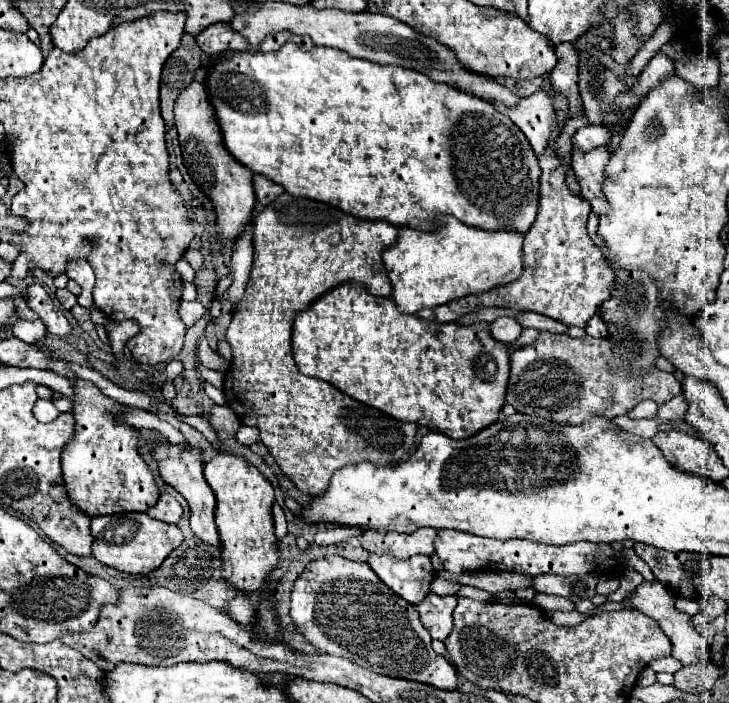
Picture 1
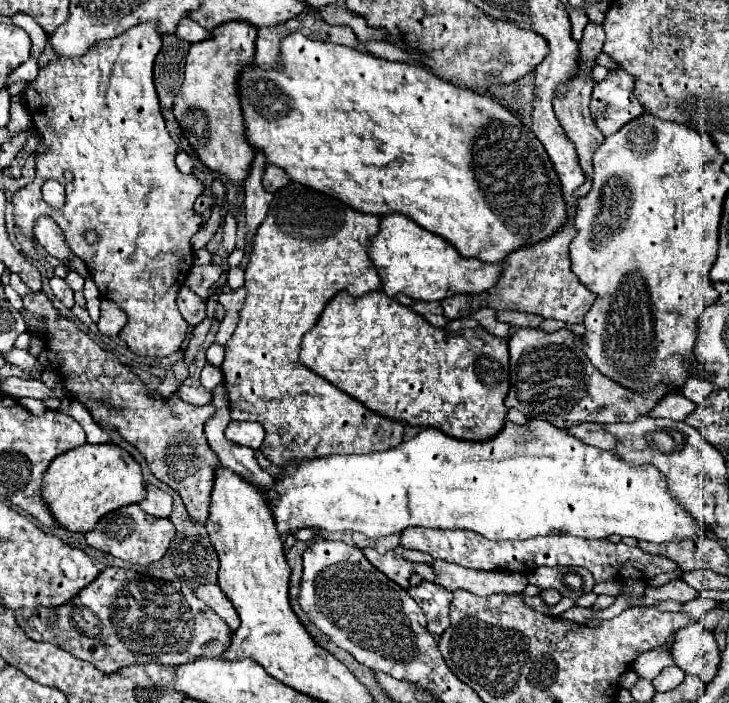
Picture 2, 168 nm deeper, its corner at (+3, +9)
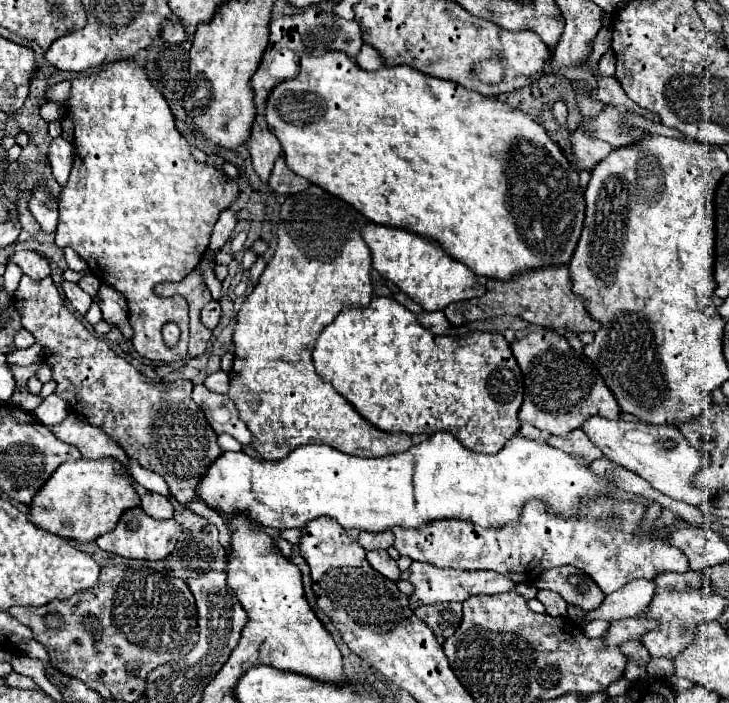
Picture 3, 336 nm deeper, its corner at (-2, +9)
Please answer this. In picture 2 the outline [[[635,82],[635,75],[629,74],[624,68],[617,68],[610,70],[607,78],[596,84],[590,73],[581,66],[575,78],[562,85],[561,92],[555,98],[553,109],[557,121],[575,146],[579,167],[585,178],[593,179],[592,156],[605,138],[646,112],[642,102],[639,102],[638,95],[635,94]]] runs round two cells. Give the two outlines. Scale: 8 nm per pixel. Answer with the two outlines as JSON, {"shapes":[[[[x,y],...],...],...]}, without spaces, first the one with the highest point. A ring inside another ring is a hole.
{"shapes":[[[[581,66],[575,78],[572,78],[570,82],[566,82],[566,85],[562,85],[561,92],[553,103],[557,121],[559,121],[559,124],[563,127],[565,135],[571,140],[572,145],[575,146],[580,170],[583,171],[585,178],[590,179],[593,179],[594,176],[594,169],[592,166],[593,153],[595,153],[595,150],[601,146],[606,138],[604,134],[599,133],[599,129],[597,129],[595,123],[592,122],[589,106],[594,87],[595,81],[593,81],[590,73]]],[[[617,68],[610,70],[602,82],[595,83],[589,108],[599,133],[611,136],[646,112],[635,94],[635,82],[635,75]]]]}

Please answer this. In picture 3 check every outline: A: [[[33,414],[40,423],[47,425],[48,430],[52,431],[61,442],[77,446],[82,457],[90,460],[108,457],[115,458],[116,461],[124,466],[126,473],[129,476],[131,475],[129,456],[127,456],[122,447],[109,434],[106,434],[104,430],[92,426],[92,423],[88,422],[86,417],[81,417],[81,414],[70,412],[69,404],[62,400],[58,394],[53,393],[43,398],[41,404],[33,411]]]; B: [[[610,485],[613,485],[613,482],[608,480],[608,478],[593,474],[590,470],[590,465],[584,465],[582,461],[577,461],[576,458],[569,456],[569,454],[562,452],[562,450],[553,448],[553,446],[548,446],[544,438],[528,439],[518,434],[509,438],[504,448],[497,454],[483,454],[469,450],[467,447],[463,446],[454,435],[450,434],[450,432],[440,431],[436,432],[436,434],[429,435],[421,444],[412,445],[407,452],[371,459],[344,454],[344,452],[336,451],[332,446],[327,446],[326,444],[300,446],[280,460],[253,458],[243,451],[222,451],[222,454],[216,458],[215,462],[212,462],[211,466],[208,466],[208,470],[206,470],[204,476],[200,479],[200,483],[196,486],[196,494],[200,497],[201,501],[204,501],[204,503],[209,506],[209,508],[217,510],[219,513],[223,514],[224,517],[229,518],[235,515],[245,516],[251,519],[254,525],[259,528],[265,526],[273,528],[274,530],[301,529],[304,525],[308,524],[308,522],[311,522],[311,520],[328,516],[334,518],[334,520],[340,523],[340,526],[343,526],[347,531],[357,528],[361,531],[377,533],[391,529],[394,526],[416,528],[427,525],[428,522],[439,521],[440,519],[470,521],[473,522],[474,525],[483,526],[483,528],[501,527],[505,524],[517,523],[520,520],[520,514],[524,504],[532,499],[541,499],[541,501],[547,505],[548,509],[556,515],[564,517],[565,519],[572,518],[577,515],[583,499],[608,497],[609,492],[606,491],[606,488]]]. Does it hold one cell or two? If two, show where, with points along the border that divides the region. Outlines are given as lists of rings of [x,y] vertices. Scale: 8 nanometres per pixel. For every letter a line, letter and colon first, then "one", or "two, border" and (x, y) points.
A: two, border (69, 411), (65, 418), (58, 423), (47, 425)
B: one

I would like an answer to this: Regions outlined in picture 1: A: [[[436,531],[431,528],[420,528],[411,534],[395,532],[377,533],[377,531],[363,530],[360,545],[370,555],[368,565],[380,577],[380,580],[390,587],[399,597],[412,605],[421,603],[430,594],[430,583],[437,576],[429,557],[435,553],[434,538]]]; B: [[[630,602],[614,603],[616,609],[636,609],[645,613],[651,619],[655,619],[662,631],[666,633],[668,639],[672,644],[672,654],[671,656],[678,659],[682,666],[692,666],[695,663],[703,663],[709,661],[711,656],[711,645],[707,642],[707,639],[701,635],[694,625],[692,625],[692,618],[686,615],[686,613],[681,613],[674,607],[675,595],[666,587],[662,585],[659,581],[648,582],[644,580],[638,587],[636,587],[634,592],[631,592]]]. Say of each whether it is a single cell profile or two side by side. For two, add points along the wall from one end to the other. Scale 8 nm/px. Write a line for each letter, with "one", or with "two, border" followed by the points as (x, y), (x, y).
A: two, border (370, 554), (389, 553), (397, 557), (424, 554), (428, 558)
B: one

